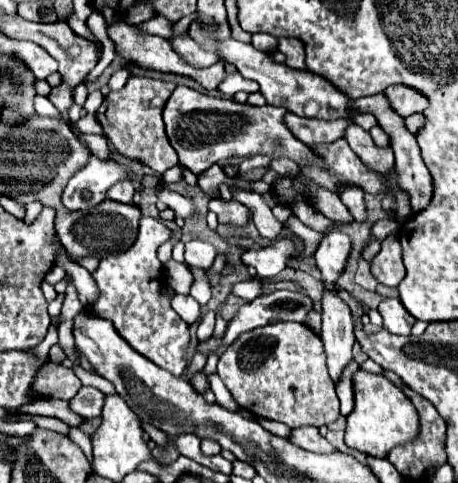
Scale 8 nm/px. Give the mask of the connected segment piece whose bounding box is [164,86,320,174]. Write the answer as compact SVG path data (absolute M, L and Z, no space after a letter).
M178 86L164 106L164 124L166 136L176 150L180 164L194 174L202 174L218 160L252 154L270 154L272 158L288 156L300 166L308 162L320 162L320 158L312 154L306 144L302 144L288 132L288 128L284 126L284 114L284 108L256 108L232 100L212 98L188 86Z

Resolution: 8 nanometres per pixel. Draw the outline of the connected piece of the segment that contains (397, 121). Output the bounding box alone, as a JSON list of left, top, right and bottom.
[348,94,432,212]

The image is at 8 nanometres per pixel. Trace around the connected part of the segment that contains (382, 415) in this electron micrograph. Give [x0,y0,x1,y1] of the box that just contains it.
[344,370,416,458]

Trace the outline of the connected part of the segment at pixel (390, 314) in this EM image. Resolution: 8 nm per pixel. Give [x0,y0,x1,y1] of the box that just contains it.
[378,298,416,336]

